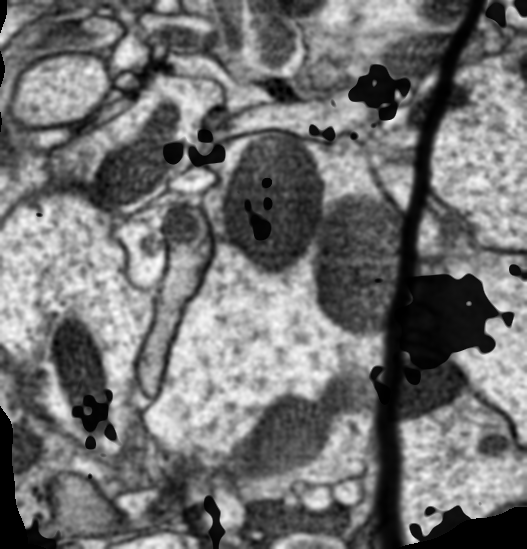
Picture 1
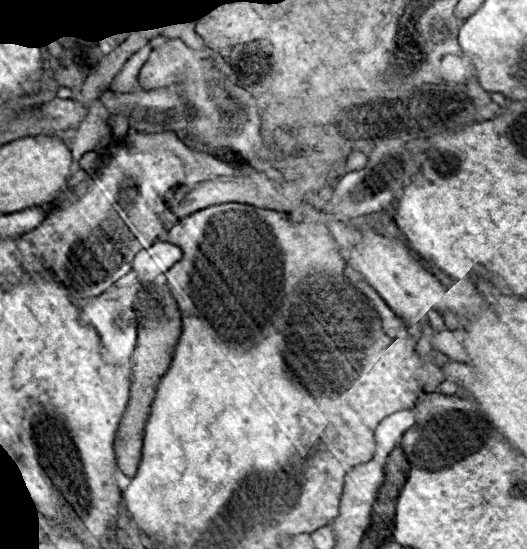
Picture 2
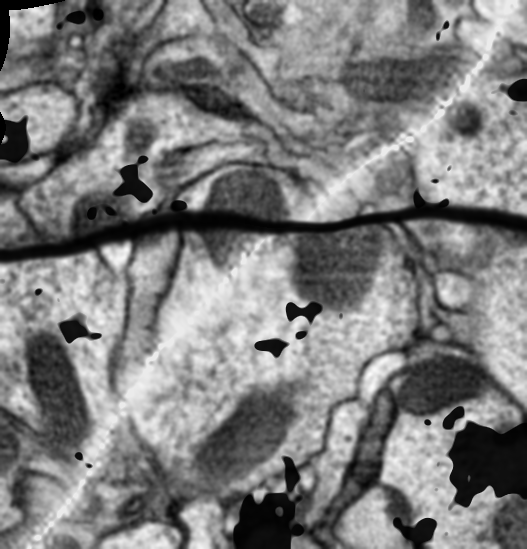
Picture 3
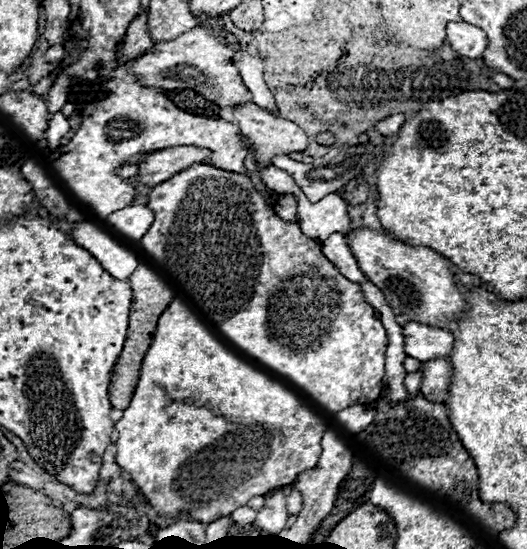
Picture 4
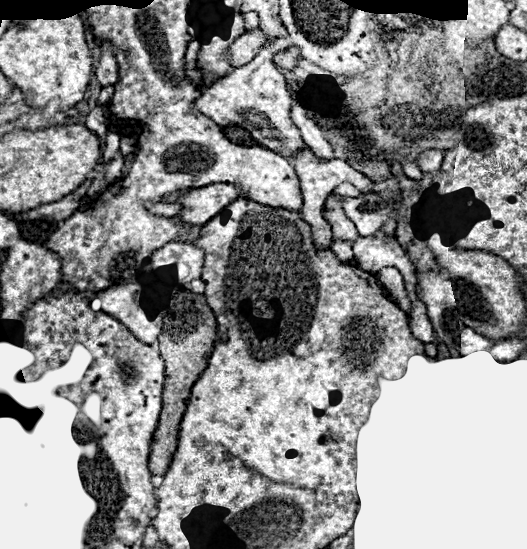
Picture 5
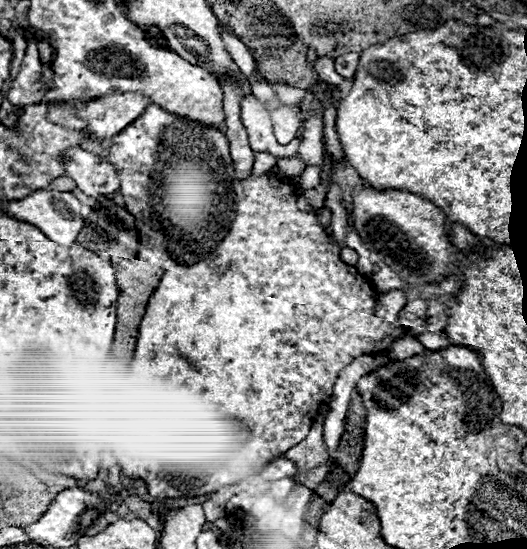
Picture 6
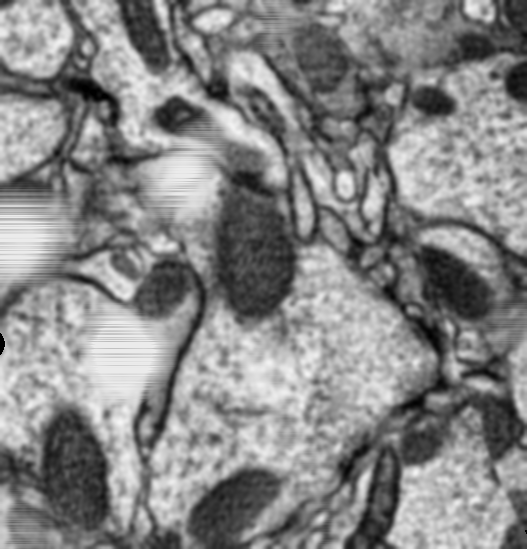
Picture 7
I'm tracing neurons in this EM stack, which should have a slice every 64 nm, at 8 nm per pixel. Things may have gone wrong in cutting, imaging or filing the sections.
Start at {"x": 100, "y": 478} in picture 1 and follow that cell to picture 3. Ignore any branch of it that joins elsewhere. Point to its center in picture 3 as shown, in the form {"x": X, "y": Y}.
{"x": 43, "y": 464}

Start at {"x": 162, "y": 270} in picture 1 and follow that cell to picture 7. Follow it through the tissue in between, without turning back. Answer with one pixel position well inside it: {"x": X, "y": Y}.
{"x": 119, "y": 270}

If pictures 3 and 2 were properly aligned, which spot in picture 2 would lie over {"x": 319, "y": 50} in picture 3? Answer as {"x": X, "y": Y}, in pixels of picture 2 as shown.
{"x": 308, "y": 94}

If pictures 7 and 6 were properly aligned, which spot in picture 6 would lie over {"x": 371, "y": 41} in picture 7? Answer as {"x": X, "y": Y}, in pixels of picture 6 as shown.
{"x": 322, "y": 11}

